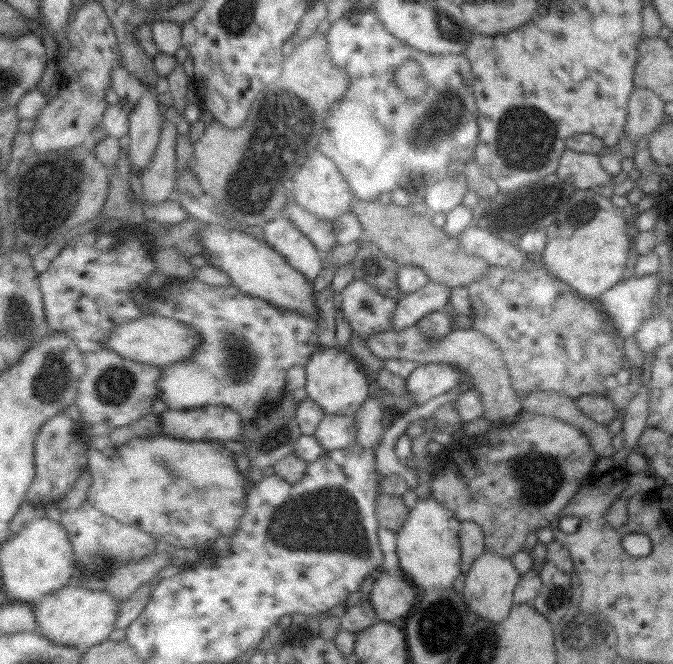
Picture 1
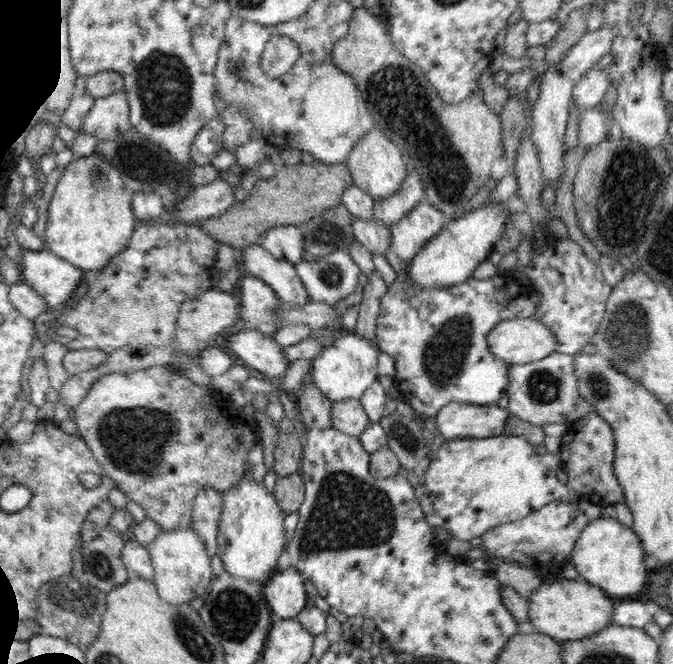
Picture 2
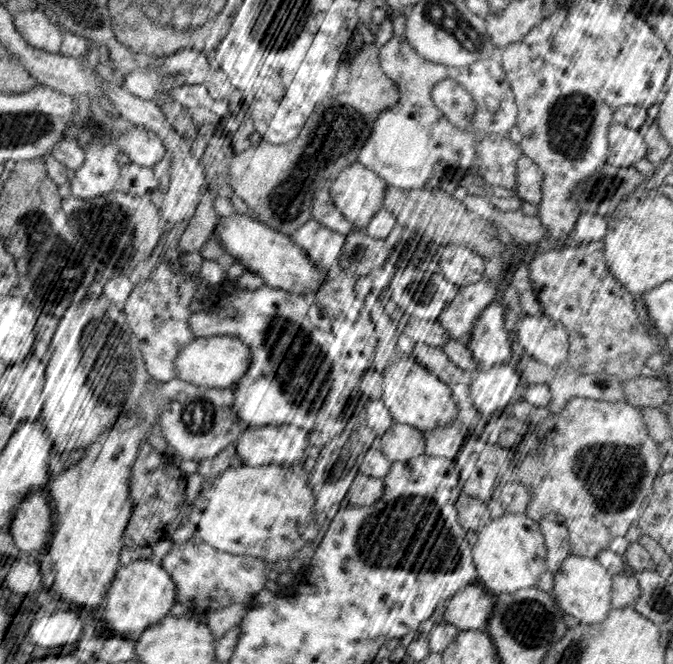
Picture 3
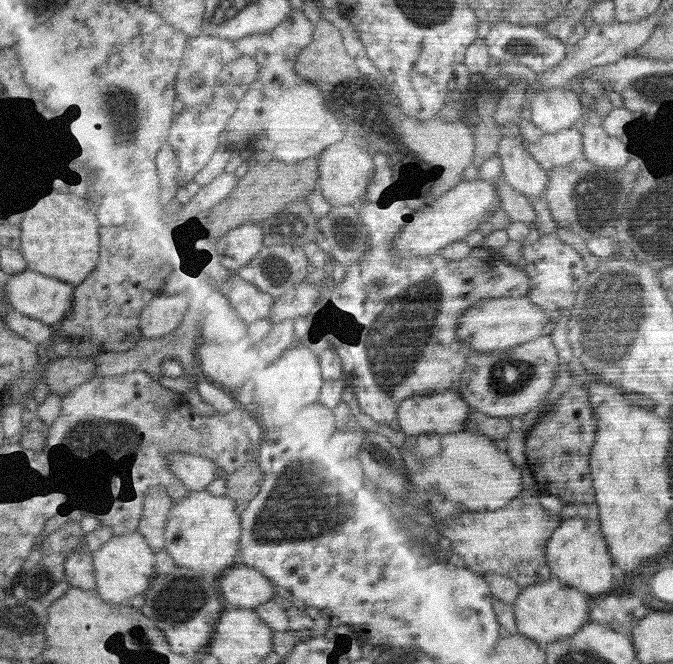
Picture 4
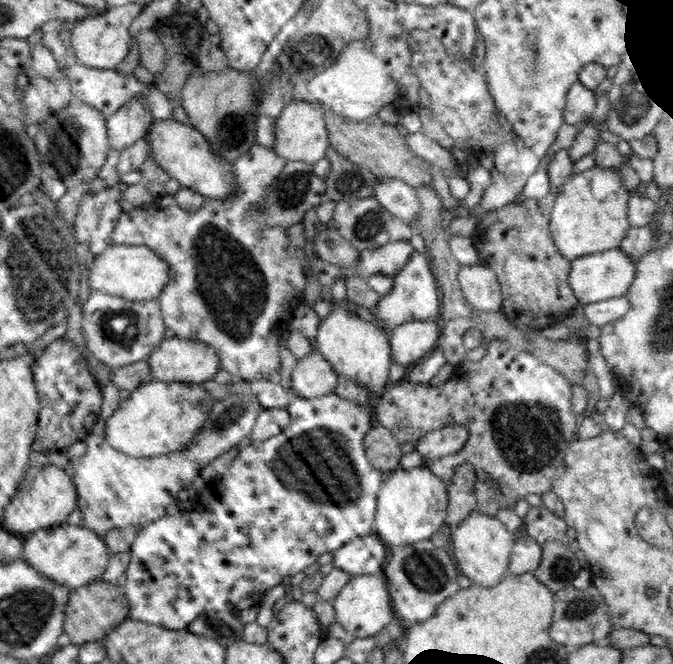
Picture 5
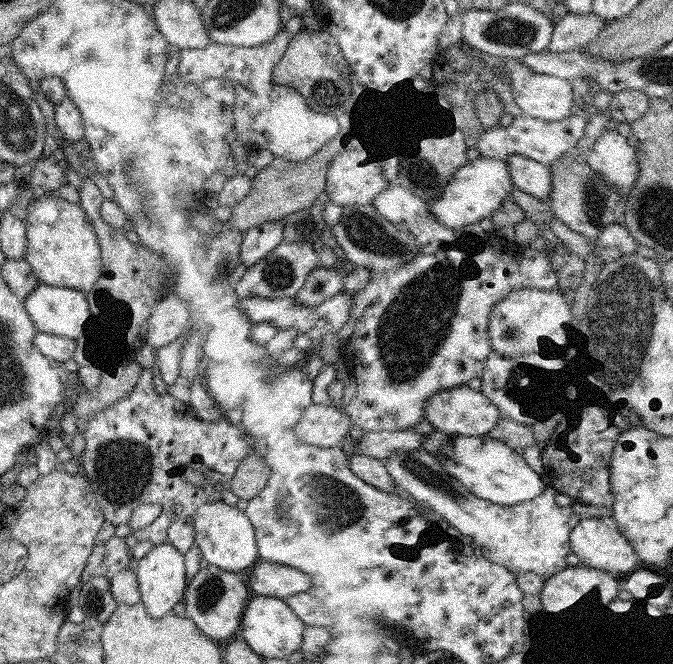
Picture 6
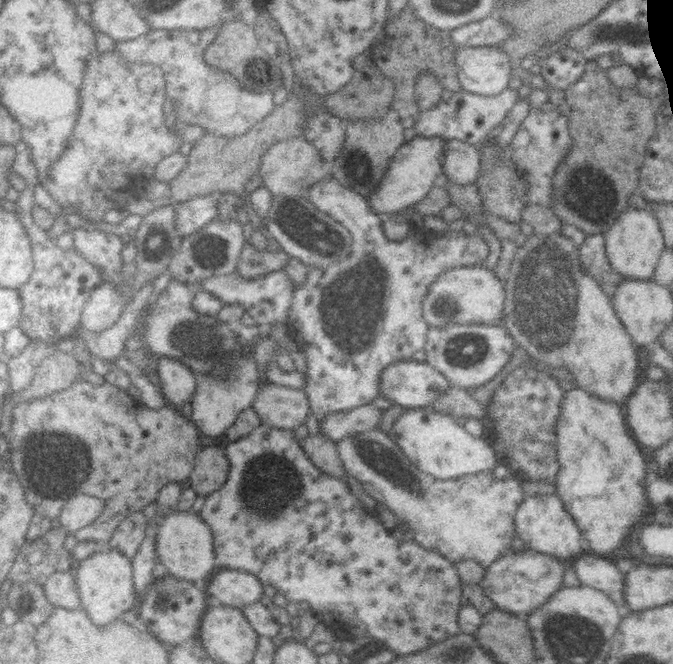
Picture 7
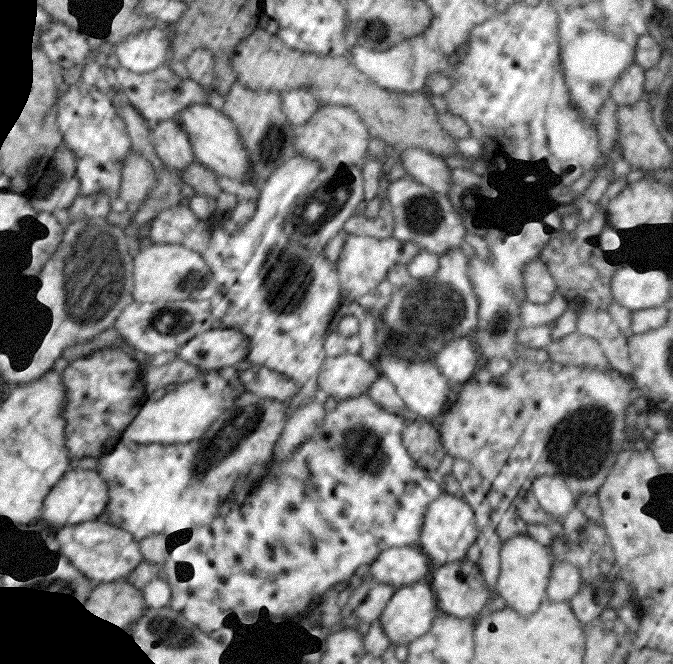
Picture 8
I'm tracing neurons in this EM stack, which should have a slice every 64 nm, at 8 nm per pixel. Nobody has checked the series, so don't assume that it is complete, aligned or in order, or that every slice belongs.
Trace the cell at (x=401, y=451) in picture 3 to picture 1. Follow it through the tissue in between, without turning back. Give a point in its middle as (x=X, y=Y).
(x=335, y=432)

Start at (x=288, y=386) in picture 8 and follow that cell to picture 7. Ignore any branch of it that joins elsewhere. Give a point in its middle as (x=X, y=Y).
(x=336, y=426)

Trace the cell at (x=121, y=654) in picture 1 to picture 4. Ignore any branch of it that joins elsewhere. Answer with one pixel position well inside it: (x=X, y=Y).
(x=516, y=662)

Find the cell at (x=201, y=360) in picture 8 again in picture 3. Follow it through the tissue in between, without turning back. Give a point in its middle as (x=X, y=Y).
(x=284, y=445)

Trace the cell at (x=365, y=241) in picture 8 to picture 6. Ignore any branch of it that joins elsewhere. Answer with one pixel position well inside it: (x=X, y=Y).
(x=331, y=316)

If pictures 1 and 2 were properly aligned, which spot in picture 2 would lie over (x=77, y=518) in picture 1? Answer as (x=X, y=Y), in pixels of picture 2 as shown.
(x=567, y=511)

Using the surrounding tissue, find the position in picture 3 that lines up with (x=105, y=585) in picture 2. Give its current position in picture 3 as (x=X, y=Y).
(x=661, y=616)

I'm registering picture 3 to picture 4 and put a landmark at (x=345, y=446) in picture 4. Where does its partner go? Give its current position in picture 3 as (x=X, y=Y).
(x=361, y=469)

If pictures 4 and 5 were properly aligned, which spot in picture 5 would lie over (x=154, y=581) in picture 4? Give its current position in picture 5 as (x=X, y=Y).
(x=454, y=554)

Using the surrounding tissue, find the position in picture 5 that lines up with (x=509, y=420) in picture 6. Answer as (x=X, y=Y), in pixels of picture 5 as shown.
(x=131, y=364)

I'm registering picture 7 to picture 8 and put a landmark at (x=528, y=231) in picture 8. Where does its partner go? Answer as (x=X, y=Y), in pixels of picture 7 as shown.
(x=106, y=262)

